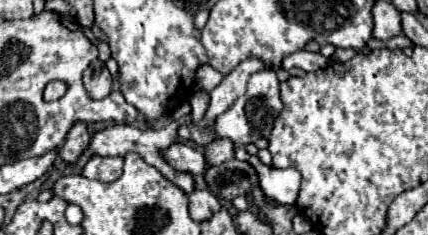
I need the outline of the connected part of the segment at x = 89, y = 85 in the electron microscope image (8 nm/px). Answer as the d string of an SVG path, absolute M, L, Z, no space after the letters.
M99 59L93 61L89 65L89 69L83 73L83 85L87 89L87 95L91 99L103 99L111 93L111 85L113 85L113 77L107 71L105 63L101 63Z

